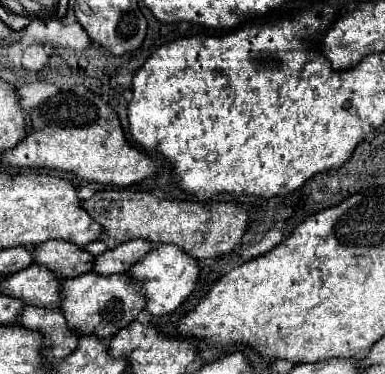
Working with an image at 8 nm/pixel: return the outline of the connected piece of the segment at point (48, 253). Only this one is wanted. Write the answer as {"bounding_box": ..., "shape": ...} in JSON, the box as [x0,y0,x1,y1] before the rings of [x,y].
{"bounding_box":[33,241,93,277],"shape":[[[45,241],[33,251],[35,263],[49,267],[59,277],[77,277],[93,269],[93,255],[71,241]]]}

